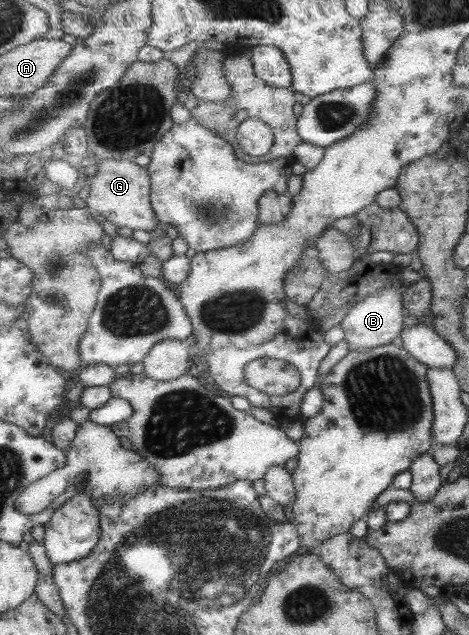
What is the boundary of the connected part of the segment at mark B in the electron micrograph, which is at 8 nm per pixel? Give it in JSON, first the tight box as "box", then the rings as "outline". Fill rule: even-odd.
{"box":[340,288,407,351],"outline":[[[384,288],[381,292],[366,297],[362,302],[358,302],[356,306],[347,311],[340,322],[346,334],[344,341],[349,345],[349,351],[392,344],[405,329],[407,317],[404,293],[397,289]]]}

